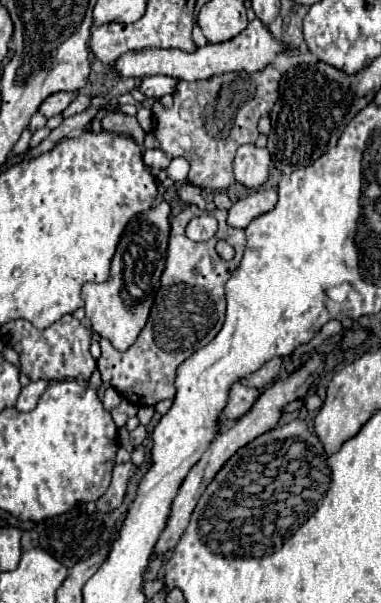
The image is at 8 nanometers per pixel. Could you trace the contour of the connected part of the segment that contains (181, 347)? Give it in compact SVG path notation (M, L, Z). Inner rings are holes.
M187 205L179 215L171 217L171 235L167 263L161 275L161 291L155 297L147 325L143 327L139 339L127 351L117 351L109 339L101 339L101 356L97 360L97 369L102 381L105 385L113 385L123 395L123 399L127 399L135 407L157 405L161 399L173 399L173 381L177 367L187 357L191 357L191 353L213 341L225 319L223 285L243 257L245 231L233 229L225 223L227 211L213 209L211 215L219 221L217 235L209 241L195 243L185 235L185 227L197 215L201 215L201 209L197 205ZM221 239L235 249L235 257L231 261L221 259L215 251L215 245Z

